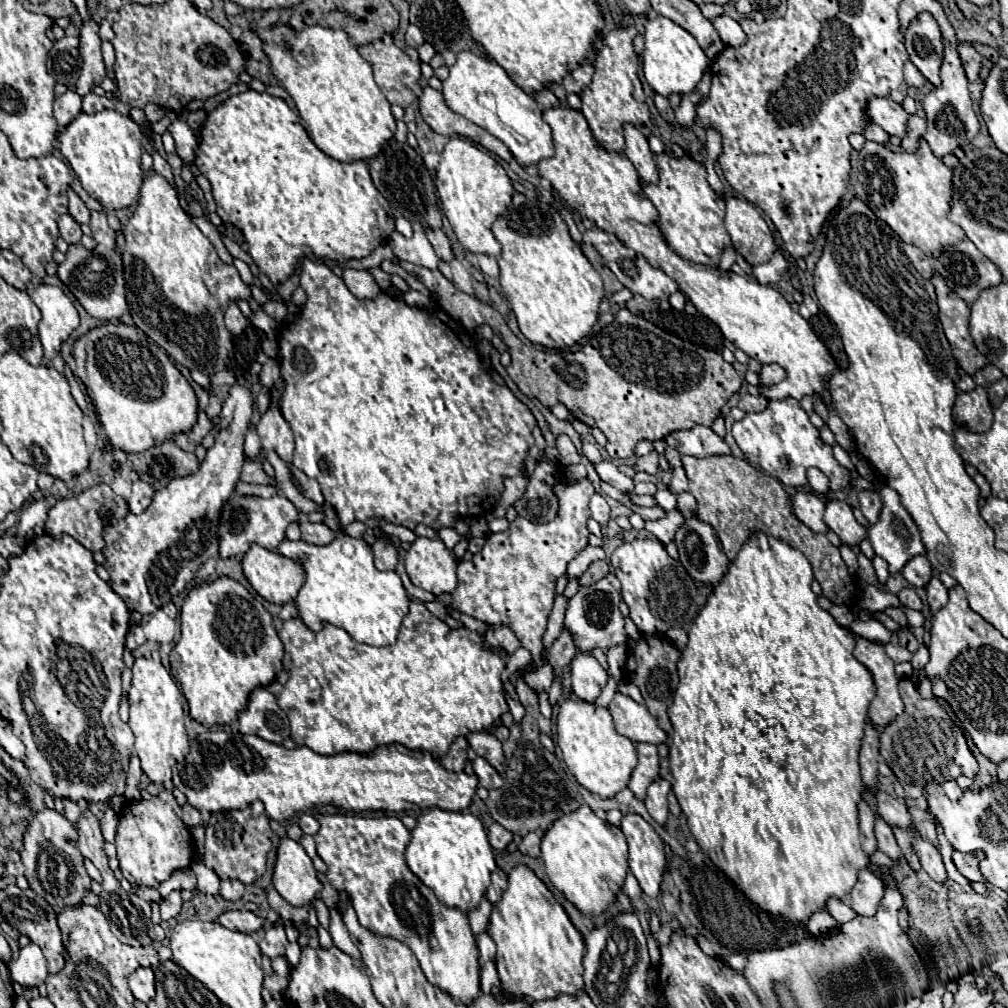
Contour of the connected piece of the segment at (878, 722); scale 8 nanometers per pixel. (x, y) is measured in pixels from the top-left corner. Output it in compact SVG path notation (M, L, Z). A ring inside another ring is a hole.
M856 638L854 658L862 662L876 684L876 698L870 704L868 716L874 728L884 730L894 718L898 718L904 712L902 698L898 694L898 676L894 674L894 662L886 656L884 646L874 644L864 638Z

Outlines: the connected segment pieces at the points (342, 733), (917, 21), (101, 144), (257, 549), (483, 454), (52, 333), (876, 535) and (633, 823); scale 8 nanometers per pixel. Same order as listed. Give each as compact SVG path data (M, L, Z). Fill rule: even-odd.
M418 600L410 602L410 612L402 620L396 644L390 646L354 642L346 630L332 624L326 624L322 632L310 632L298 618L284 622L278 636L284 644L282 664L290 674L278 704L290 720L294 744L308 746L318 754L368 754L376 746L398 742L410 750L426 750L438 760L458 736L490 728L502 712L508 712L500 678L506 658L494 650L484 650L480 634L464 626L450 630Z
M920 12L906 28L906 50L912 64L930 80L940 86L940 64L944 60L944 44L940 26L930 12Z
M102 110L98 114L80 112L66 130L58 134L64 160L68 160L70 168L82 182L82 188L88 194L94 194L106 210L128 208L138 202L138 192L144 180L140 168L142 138L138 124L116 110Z
M252 544L250 550L244 554L242 570L244 570L244 576L250 582L250 586L264 600L274 602L274 604L286 604L286 602L294 600L294 596L298 594L298 588L302 588L302 566L296 560L286 560L286 556L266 550L258 544Z
M304 260L300 286L306 292L308 300L302 306L298 318L280 334L280 376L286 382L280 410L286 422L290 424L296 440L294 460L292 464L300 468L308 478L316 478L326 502L330 502L338 514L342 526L348 526L356 520L364 522L368 516L384 518L386 522L406 526L414 530L418 524L426 524L434 530L444 526L454 526L458 518L478 518L496 506L504 490L504 478L520 476L522 466L528 456L528 448L534 444L532 428L536 420L532 412L510 392L508 386L498 386L482 368L478 352L470 336L462 326L458 326L446 312L442 310L424 310L410 308L404 300L394 300L386 294L380 294L376 300L358 300L328 266L318 260Z
M36 284L30 298L42 312L38 334L44 348L44 358L52 360L58 356L60 344L78 328L78 312L72 300L56 286Z
M884 484L878 486L878 492L880 492L880 498L882 498L884 508L882 508L882 512L880 512L878 522L868 528L868 538L870 538L870 542L872 542L872 548L874 548L876 556L880 556L880 558L884 558L884 560L888 562L890 574L896 574L896 572L900 572L900 570L904 568L906 560L910 560L910 558L914 558L914 556L918 556L918 554L924 554L926 548L924 548L922 540L920 540L920 532L918 532L912 516L910 516L910 514L906 512L906 508L902 506L900 496L898 496L892 488L888 488L888 486L884 486ZM894 520L898 520L898 522L904 526L904 530L906 530L904 534L902 534L902 532L896 532Z
M626 814L622 818L622 824L620 824L626 840L628 840L628 848L630 848L630 864L634 862L636 864L636 870L630 866L630 870L634 872L642 892L646 896L658 896L660 892L660 882L662 882L662 874L664 874L664 868L666 868L666 854L664 854L664 842L658 838L658 834L654 832L654 828L638 814Z

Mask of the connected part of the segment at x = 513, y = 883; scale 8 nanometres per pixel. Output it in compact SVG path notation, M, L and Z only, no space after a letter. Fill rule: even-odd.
M524 864L516 866L510 874L508 874L508 890L504 892L504 896L500 898L498 904L494 904L494 912L490 914L490 924L488 924L488 934L490 938L494 940L496 944L496 968L498 968L498 980L500 980L500 988L504 992L508 992L510 996L516 996L516 998L524 998L524 1000L546 1000L546 998L554 998L558 996L558 992L580 992L582 990L582 972L584 972L584 966L582 966L582 956L586 952L586 946L584 946L584 940L580 936L580 932L572 926L570 918L566 916L564 908L554 900L554 896L548 892L548 888L544 886L544 882Z

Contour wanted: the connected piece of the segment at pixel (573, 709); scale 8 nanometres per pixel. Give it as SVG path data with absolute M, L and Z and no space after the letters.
M568 698L560 706L556 726L556 742L562 750L562 758L578 784L582 784L592 794L598 794L600 798L614 798L616 792L628 786L630 774L638 764L636 746L632 740L616 732L614 720L606 708L598 708L596 704L584 700Z

